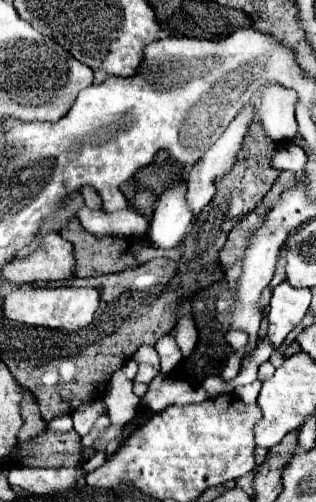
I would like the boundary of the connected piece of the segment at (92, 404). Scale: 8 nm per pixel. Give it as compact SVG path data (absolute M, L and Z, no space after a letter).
M89 401L77 407L77 411L73 411L73 421L75 421L75 431L79 435L87 435L93 427L93 423L97 421L97 417L101 415L101 411L105 409L105 405L101 401Z

